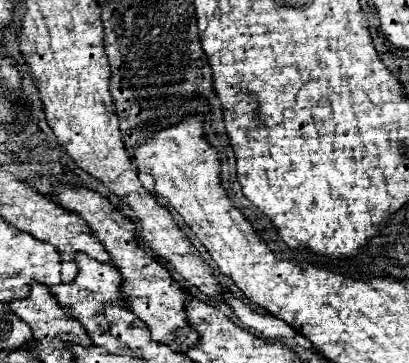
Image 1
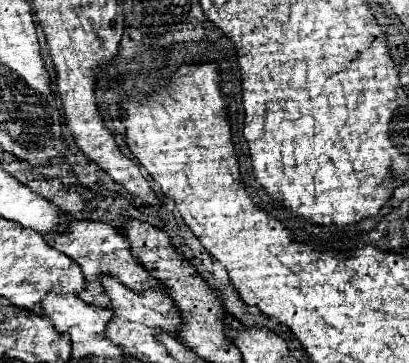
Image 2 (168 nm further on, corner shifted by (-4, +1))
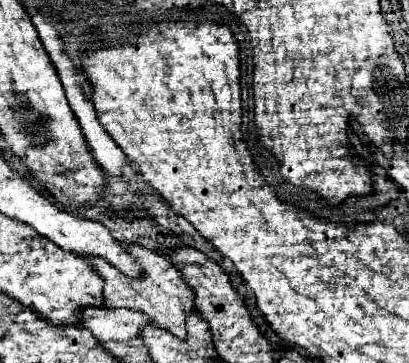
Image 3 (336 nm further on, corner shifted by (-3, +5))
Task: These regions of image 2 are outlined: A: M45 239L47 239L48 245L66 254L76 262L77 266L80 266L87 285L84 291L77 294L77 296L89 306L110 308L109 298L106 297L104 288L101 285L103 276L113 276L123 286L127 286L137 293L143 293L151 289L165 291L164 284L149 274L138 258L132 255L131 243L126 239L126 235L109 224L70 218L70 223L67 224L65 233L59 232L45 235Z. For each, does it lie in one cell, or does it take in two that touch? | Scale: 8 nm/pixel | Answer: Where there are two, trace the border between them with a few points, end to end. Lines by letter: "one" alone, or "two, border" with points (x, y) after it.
A: one

